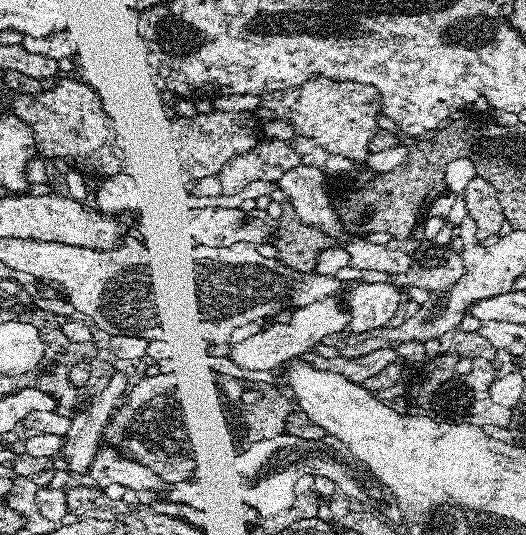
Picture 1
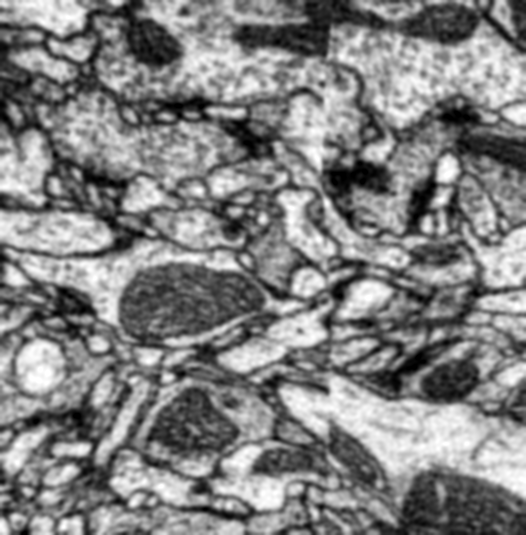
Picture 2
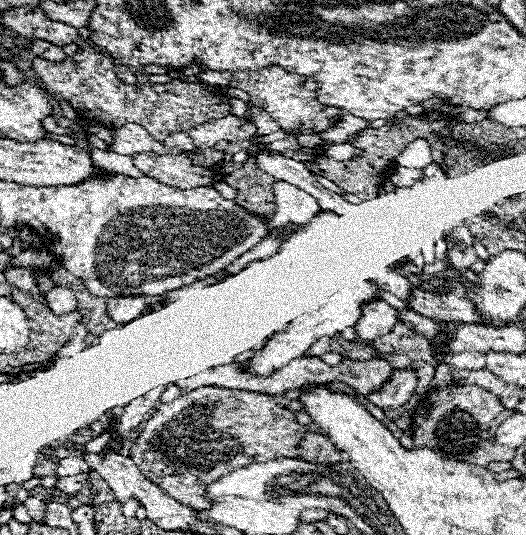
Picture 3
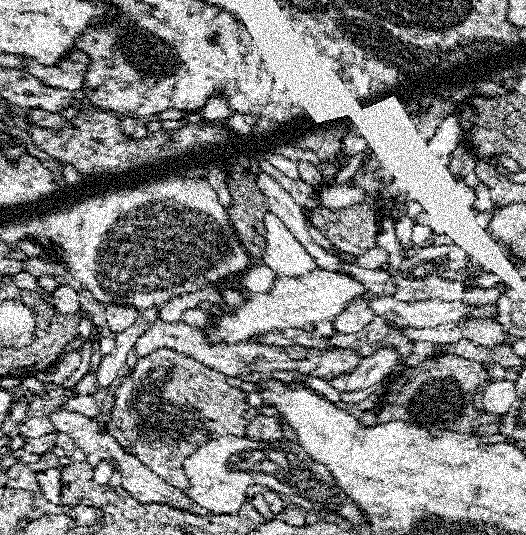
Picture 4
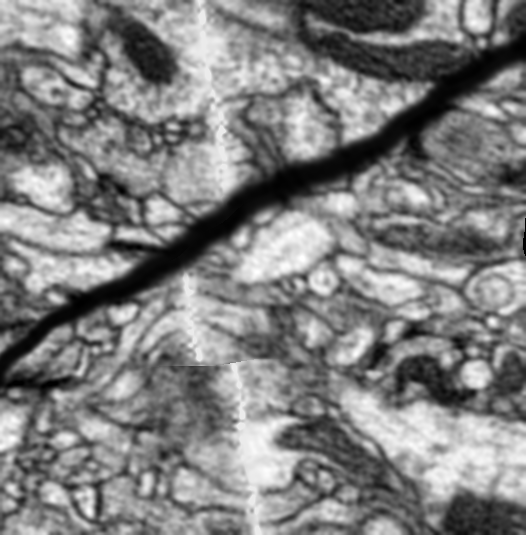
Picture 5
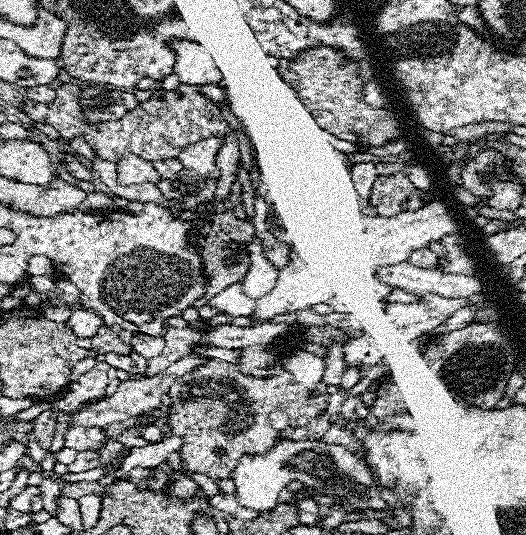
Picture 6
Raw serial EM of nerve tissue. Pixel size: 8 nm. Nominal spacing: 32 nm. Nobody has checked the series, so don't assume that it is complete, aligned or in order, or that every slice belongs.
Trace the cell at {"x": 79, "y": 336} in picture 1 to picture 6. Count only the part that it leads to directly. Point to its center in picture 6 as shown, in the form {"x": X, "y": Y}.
{"x": 85, "y": 324}

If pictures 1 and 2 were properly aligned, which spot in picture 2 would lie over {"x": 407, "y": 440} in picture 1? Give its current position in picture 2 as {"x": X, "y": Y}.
{"x": 394, "y": 419}

